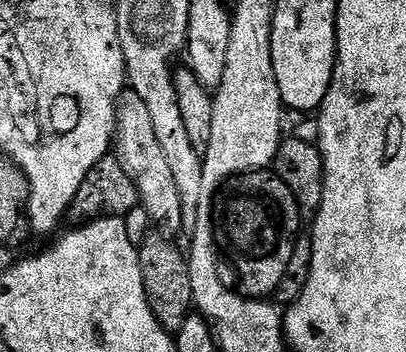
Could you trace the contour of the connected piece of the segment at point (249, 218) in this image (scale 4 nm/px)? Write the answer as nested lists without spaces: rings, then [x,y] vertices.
[[[269,169],[254,170],[251,174],[240,174],[231,178],[217,195],[214,204],[214,237],[217,245],[230,257],[234,270],[238,273],[237,289],[247,298],[269,299],[276,292],[284,272],[288,272],[288,260],[292,260],[292,248],[298,239],[300,211],[288,184]]]

